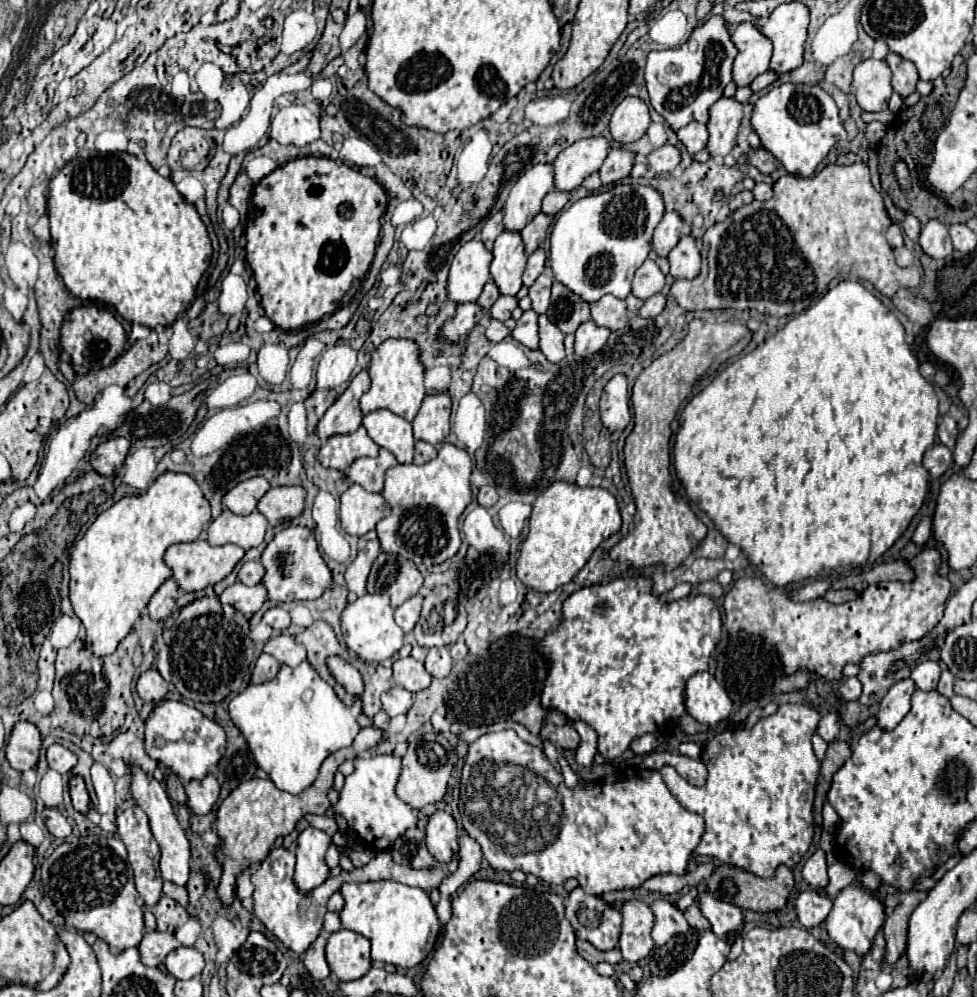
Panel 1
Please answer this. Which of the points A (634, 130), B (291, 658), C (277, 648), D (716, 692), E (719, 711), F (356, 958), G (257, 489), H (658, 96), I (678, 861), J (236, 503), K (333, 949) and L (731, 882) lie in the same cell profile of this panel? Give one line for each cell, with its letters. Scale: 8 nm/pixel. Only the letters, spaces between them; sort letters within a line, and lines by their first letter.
A
B C
D E
F K
G J
H
I
L

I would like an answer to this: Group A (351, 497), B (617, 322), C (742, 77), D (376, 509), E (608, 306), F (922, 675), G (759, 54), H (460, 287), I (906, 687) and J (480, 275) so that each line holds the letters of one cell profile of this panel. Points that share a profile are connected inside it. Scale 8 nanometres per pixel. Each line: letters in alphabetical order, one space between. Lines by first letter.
A D
B E
C G
F
H J
I

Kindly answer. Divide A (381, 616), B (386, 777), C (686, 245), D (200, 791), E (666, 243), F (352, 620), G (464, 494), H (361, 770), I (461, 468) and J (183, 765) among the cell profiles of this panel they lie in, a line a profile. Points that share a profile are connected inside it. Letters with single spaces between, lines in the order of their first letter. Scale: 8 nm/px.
A F
B H
C
D
E
G I
J

